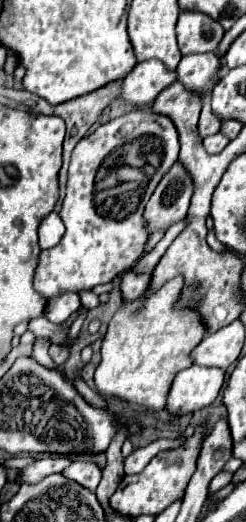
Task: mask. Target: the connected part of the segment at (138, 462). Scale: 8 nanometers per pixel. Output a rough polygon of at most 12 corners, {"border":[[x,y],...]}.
{"border":[[185,436],[163,438],[125,458],[125,474],[141,472],[161,450],[179,448]]}

